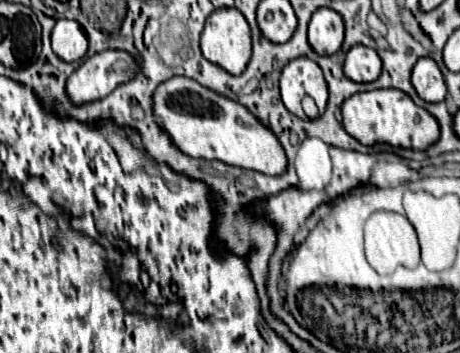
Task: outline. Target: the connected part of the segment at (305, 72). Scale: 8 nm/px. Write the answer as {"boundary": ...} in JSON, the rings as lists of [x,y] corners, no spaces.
{"boundary":[[[297,57],[283,67],[281,99],[283,99],[285,107],[301,119],[305,117],[305,113],[301,109],[301,99],[305,95],[311,95],[315,99],[315,103],[319,107],[319,113],[325,111],[327,83],[325,83],[321,67],[307,57]]]}

